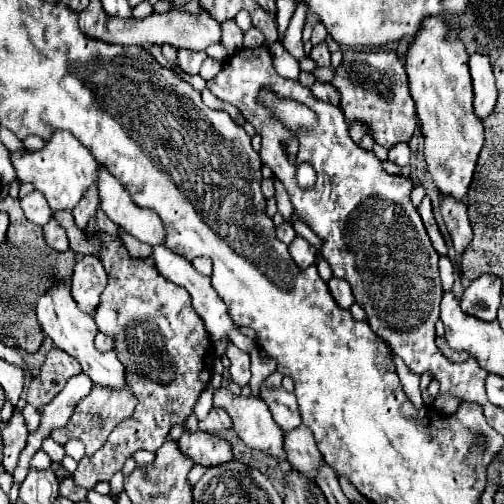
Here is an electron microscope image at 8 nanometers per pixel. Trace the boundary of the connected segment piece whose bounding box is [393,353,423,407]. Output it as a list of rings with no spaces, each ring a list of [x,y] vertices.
[[[393,353],[393,361],[395,361],[395,367],[397,367],[397,373],[399,373],[401,387],[403,387],[405,395],[407,395],[417,407],[423,407],[421,389],[419,389],[419,375],[417,375],[417,373],[411,373],[411,371],[407,369],[407,365],[401,361],[401,357],[397,357],[395,353]]]

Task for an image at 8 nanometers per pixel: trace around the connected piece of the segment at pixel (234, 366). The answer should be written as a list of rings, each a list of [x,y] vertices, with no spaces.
[[[227,343],[227,347],[225,347],[225,355],[227,355],[229,361],[231,361],[229,371],[231,371],[233,381],[235,381],[239,387],[245,387],[245,385],[249,383],[249,379],[251,379],[249,355],[243,353],[241,349],[237,349],[237,347],[231,345],[231,343]]]

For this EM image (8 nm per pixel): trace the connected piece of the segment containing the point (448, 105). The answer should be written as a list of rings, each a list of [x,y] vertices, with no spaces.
[[[427,17],[423,19],[423,25],[419,27],[419,33],[415,33],[413,41],[407,47],[405,53],[405,71],[409,79],[409,91],[417,105],[417,117],[421,123],[421,133],[425,137],[425,161],[427,169],[433,175],[433,181],[437,189],[443,195],[451,195],[455,199],[463,199],[467,195],[467,189],[471,185],[473,169],[483,145],[483,125],[481,119],[473,113],[473,93],[471,93],[471,75],[467,69],[469,55],[465,51],[465,45],[455,35],[455,31],[445,23],[443,17]]]

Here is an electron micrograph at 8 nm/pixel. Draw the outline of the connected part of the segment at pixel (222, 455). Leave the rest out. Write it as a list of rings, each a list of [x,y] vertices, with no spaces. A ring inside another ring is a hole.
[[[183,431],[181,437],[177,439],[177,445],[181,453],[187,455],[195,465],[213,467],[233,459],[231,445],[227,441],[203,431],[195,431],[195,433]]]

